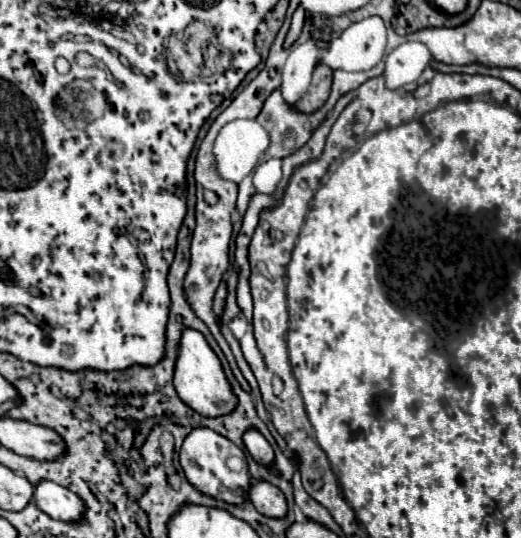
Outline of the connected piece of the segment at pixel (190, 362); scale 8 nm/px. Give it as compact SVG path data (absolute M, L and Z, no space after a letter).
M185 329L181 337L181 347L179 347L179 357L175 365L175 389L185 405L195 409L195 413L203 417L221 417L227 413L235 411L237 397L231 389L231 383L227 381L221 361L205 341L205 337L195 331L195 329Z

